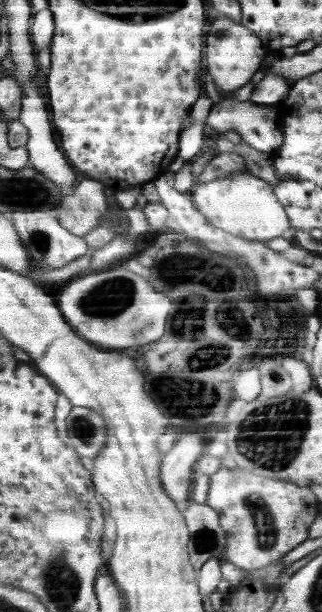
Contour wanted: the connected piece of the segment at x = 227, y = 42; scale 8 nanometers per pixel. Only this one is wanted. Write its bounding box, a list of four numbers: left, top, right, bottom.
[207,16,270,93]

